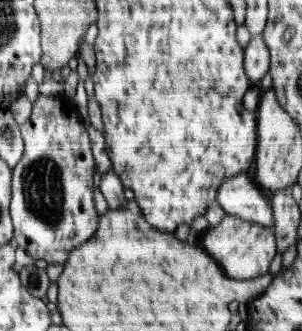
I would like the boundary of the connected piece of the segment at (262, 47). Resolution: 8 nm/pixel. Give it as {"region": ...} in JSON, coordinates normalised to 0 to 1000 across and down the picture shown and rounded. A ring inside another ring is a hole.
{"region":[[[874,100],[831,112],[808,145],[808,215],[838,263],[877,233],[881,218],[891,215],[891,196],[894,148],[881,142]]]}

